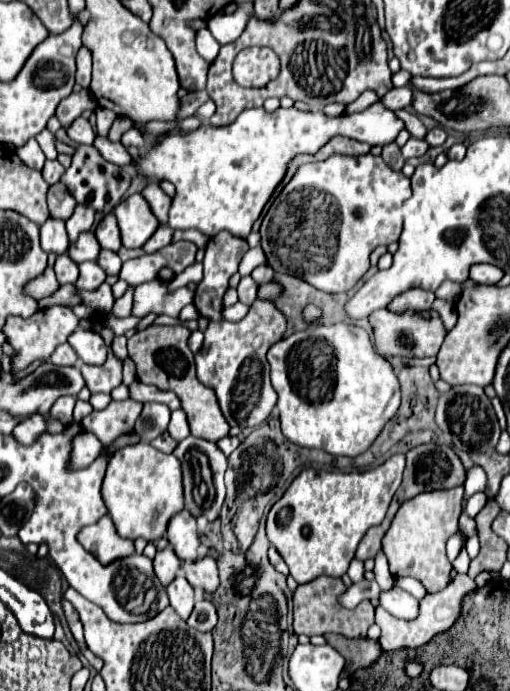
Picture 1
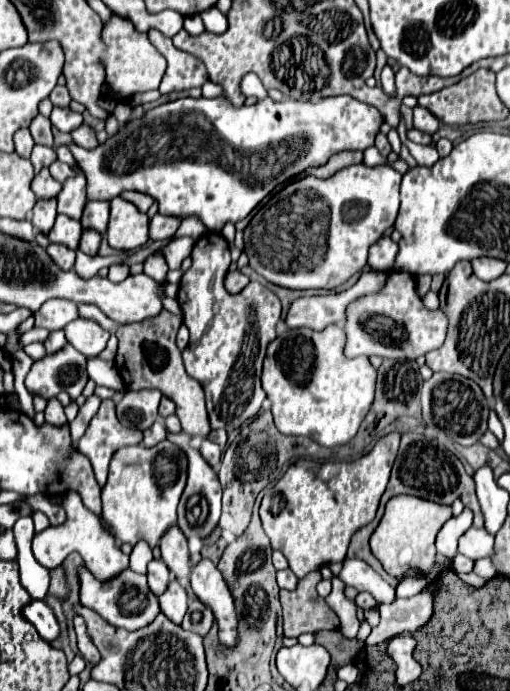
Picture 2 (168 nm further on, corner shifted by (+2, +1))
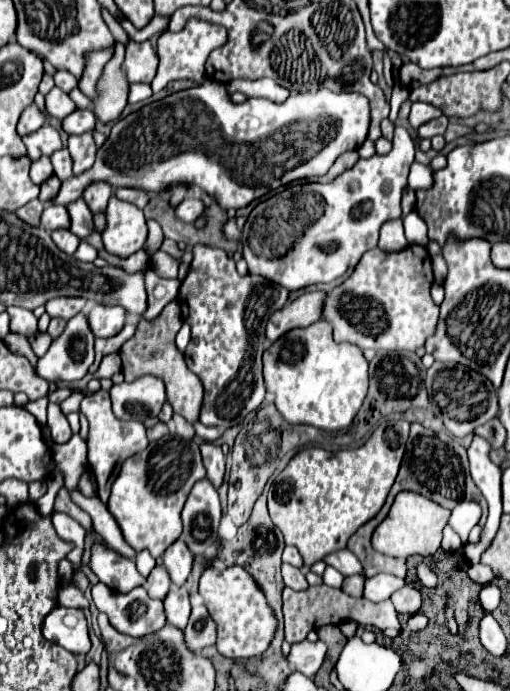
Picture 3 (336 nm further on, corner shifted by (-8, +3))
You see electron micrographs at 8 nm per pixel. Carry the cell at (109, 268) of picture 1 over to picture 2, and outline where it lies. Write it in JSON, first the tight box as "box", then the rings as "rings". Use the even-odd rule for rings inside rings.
{"box":[79,229,101,255],"rings":[[[85,229],[81,243],[79,243],[79,251],[87,253],[87,255],[99,255],[99,245],[101,245],[101,235]]]}

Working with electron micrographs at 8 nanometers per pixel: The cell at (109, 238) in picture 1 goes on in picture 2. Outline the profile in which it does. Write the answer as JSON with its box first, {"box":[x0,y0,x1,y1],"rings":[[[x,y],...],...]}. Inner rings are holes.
{"box":[81,201,109,235],"rings":[[[89,201],[85,205],[81,223],[87,229],[93,229],[93,231],[105,235],[105,225],[109,225],[109,201]]]}

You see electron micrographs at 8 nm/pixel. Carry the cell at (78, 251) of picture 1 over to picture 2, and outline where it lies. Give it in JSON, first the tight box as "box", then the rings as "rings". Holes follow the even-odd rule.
{"box":[47,215,83,251],"rings":[[[57,215],[57,221],[47,237],[51,243],[59,243],[59,245],[65,245],[65,247],[77,251],[81,233],[83,233],[83,225],[79,221],[73,221],[71,217],[65,217],[65,215]]]}

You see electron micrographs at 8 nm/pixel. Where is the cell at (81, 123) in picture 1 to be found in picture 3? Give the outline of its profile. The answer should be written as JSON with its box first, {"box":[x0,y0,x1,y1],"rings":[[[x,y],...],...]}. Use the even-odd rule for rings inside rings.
{"box":[45,87,75,119],"rings":[[[53,87],[47,95],[45,95],[45,109],[51,117],[63,119],[67,117],[71,111],[75,111],[75,103],[69,99],[67,93],[59,91],[59,87]]]}

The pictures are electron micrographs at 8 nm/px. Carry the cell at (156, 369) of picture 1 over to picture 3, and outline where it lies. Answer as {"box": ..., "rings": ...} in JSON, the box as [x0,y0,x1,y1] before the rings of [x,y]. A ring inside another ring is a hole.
{"box":[119,301,203,423],"rings":[[[171,301],[153,321],[145,321],[145,319],[139,321],[135,335],[127,343],[123,343],[123,347],[119,349],[119,355],[123,361],[125,381],[133,381],[139,375],[155,375],[155,377],[163,379],[163,383],[167,387],[167,401],[171,403],[173,411],[183,415],[187,421],[195,423],[199,417],[201,401],[203,401],[203,385],[187,369],[183,353],[175,345],[175,335],[181,329],[181,325],[183,325],[183,317],[181,317],[179,303]]]}

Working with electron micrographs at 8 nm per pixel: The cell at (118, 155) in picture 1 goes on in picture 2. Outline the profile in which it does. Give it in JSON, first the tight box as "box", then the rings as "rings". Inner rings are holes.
{"box":[71,123,99,149],"rings":[[[83,123],[79,129],[75,129],[75,131],[71,133],[71,137],[73,137],[73,141],[75,141],[77,145],[81,145],[81,147],[85,147],[85,149],[93,149],[95,145],[99,145],[99,141],[97,141],[97,137],[95,137],[95,131],[93,131],[87,123]]]}

